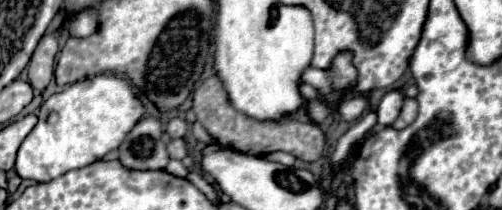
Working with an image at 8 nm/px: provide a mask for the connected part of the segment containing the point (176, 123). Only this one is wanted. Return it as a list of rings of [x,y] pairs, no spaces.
[[[173,118],[169,124],[167,124],[167,130],[165,130],[171,138],[183,138],[185,132],[187,132],[187,122],[183,118]]]

